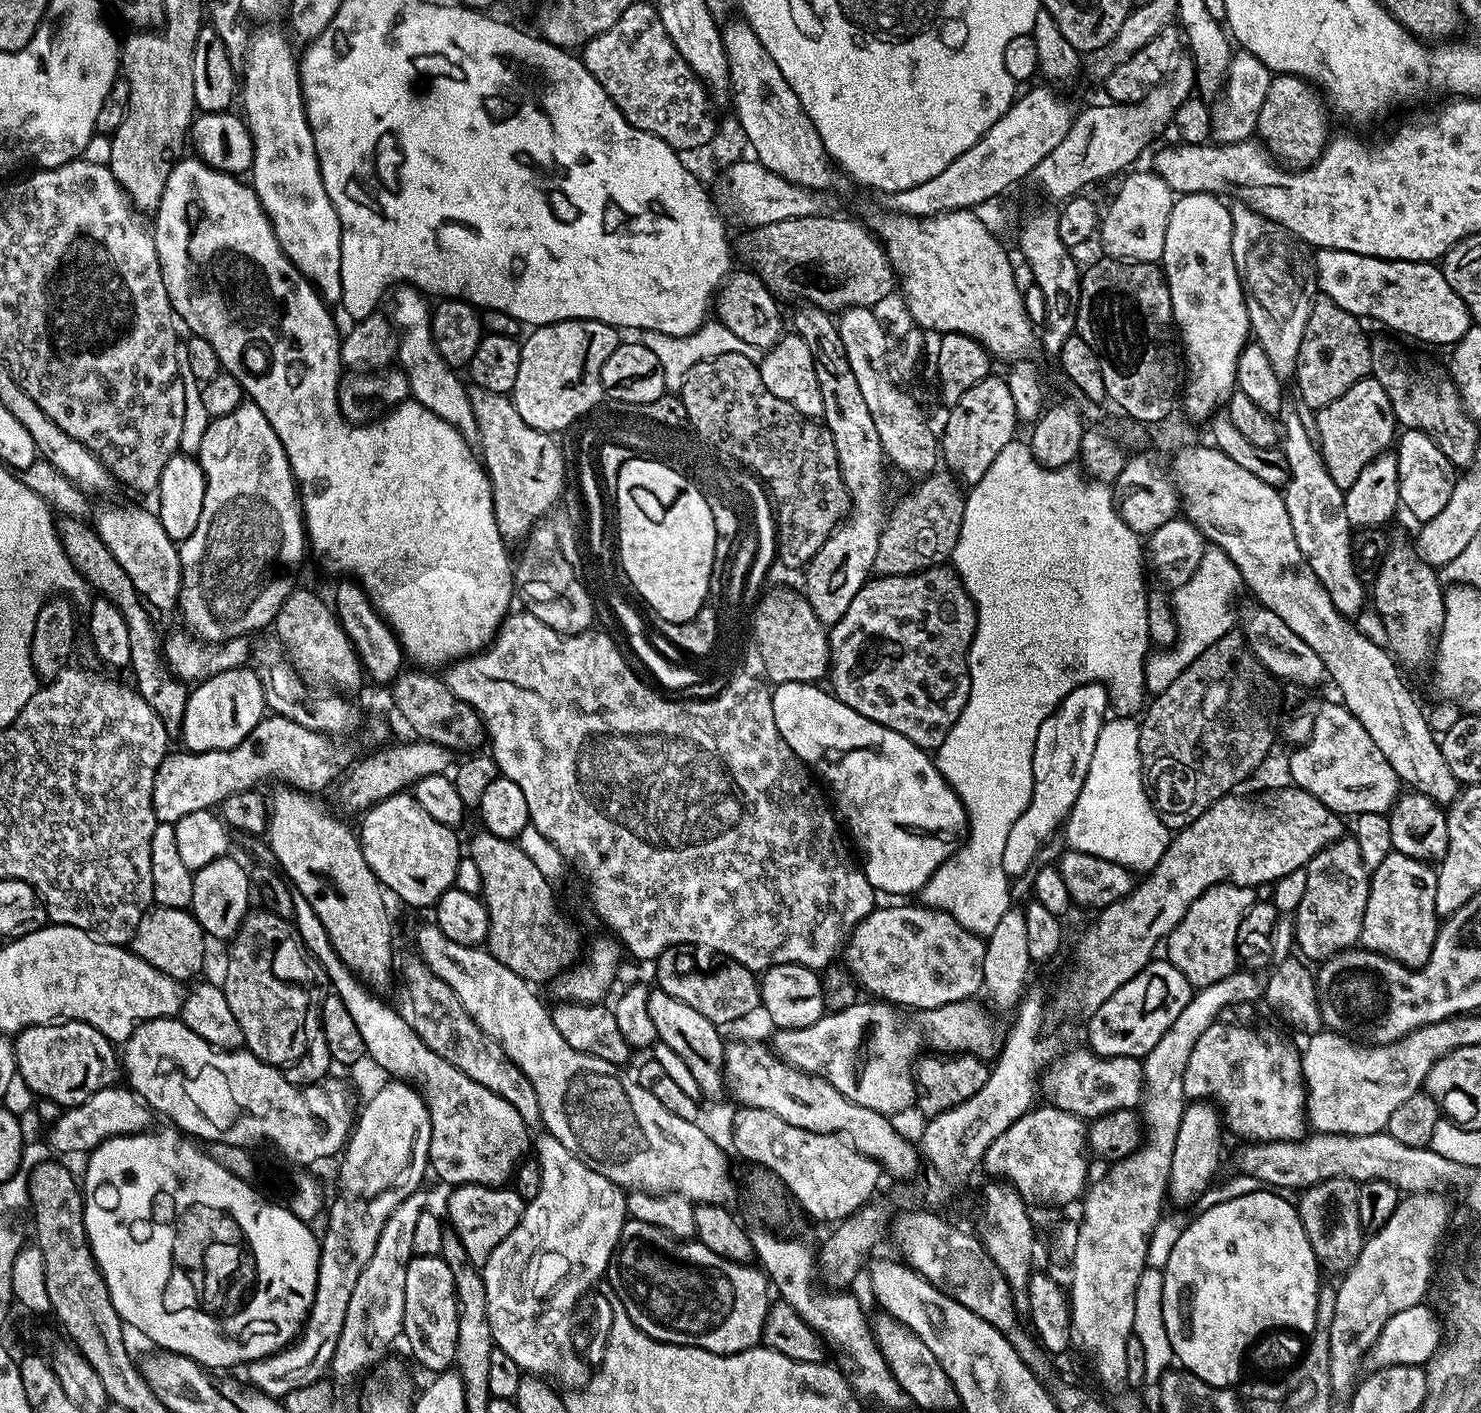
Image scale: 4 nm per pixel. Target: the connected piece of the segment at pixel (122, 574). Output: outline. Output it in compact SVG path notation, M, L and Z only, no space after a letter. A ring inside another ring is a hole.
M71 518L61 519L58 524L60 542L66 554L72 559L72 565L81 577L84 576L97 588L99 595L111 601L126 618L126 628L130 630L132 663L130 672L136 675L134 687L152 709L164 719L169 729L176 730L184 723L184 711L187 710L190 688L187 683L181 682L173 676L168 664L164 661L162 651L162 635L152 621L153 613L140 591L130 582L130 574L122 570L119 562L110 554L110 550L102 542L93 527Z

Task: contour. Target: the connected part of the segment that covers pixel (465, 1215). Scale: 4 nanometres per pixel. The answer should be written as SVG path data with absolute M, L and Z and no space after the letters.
M461 1184L449 1192L452 1193L448 1196L447 1223L462 1242L462 1250L466 1250L469 1265L483 1266L490 1258L490 1254L494 1254L497 1246L514 1230L514 1226L518 1226L526 1202L508 1186Z

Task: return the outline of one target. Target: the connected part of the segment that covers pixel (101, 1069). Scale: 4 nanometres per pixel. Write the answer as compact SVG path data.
M66 1020L55 1024L39 1024L27 1028L19 1033L14 1040L16 1057L16 1070L19 1079L24 1079L24 1084L30 1091L36 1092L37 1097L52 1099L61 1105L64 1110L73 1108L76 1104L86 1102L100 1088L107 1088L113 1083L118 1072L118 1052L114 1049L113 1041L105 1036L94 1026L84 1024L80 1020Z

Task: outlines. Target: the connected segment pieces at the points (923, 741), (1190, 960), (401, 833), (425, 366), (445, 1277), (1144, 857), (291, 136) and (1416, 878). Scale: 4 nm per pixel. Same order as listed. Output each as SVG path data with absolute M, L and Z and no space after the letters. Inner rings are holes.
M948 566L926 568L923 572L915 572L909 576L876 576L869 579L868 583L854 594L854 602L850 602L850 610L842 614L837 624L830 628L830 691L838 697L846 706L850 706L858 714L902 734L902 738L910 738L919 748L935 750L942 746L946 734L958 722L967 699L970 698L971 676L968 673L968 651L972 645L972 639L976 636L976 605L972 603L972 597L964 589L964 584L955 571Z
M1216 884L1192 903L1182 922L1166 938L1167 959L1197 989L1210 986L1237 971L1240 927L1252 905L1258 900L1257 889L1237 884Z
M415 795L386 798L382 803L372 805L363 816L364 825L358 828L358 835L366 862L381 885L402 903L412 908L431 909L457 883L460 840L452 836L452 828L425 816Z
M400 286L395 289L396 309L390 312L395 327L402 335L398 340L398 364L406 374L411 395L419 404L429 408L444 420L450 422L464 433L465 437L477 435L476 411L472 408L469 389L459 380L457 369L444 360L436 338L432 333L433 313L426 301L425 293L411 287ZM400 360L400 361L399 361Z
M413 1255L412 1261L406 1266L406 1306L404 1307L404 1331L403 1339L408 1339L408 1348L412 1351L412 1356L424 1368L429 1368L429 1373L439 1374L449 1371L456 1362L456 1347L458 1346L458 1298L456 1297L456 1287L454 1286L454 1274L444 1257L439 1256L418 1256Z
M1087 777L1080 791L1078 802L1072 807L1062 832L1073 849L1089 852L1100 859L1108 860L1109 865L1121 864L1124 868L1155 869L1164 856L1170 843L1170 831L1163 824L1161 813L1153 797L1144 793L1146 780L1092 780Z
M298 86L248 88L245 92L243 89L242 104L243 100L242 112L256 146L250 169L251 186L296 269L326 294L329 301L339 301L342 296L340 271L343 268L344 229L324 184L316 152L316 135L308 124L308 113L304 111L304 92Z
M1398 851L1384 860L1370 876L1368 901L1364 911L1364 925L1360 931L1360 944L1369 952L1380 952L1384 956L1406 964L1415 970L1433 959L1437 951L1436 945L1436 892L1438 893L1438 872L1431 863L1416 860Z

